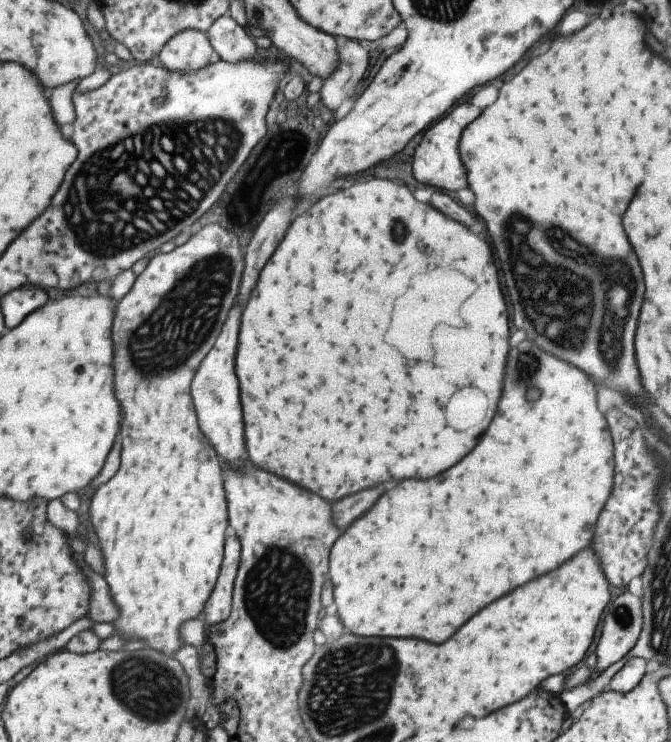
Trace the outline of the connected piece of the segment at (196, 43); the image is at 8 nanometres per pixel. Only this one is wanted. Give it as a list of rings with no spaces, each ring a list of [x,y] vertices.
[[[187,28],[174,34],[157,54],[159,64],[169,72],[195,72],[215,58],[206,33]]]

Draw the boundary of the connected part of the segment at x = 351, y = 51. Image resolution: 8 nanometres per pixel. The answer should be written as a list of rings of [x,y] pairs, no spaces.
[[[345,41],[337,49],[339,60],[331,76],[322,78],[319,98],[328,110],[337,110],[346,99],[354,95],[355,88],[367,74],[368,54],[357,41]]]

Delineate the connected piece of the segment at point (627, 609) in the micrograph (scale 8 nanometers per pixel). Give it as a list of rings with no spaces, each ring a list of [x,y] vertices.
[[[625,590],[605,606],[596,645],[595,672],[622,661],[635,646],[641,630],[641,602]]]

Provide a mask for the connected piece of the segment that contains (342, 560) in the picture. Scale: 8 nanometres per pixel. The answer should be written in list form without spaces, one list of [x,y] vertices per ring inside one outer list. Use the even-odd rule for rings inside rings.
[[[523,340],[517,346],[513,346],[505,360],[505,378],[501,388],[501,398],[497,402],[497,414],[493,416],[487,430],[481,434],[477,446],[465,458],[461,458],[457,464],[447,468],[445,472],[429,478],[429,480],[403,480],[395,488],[389,488],[383,492],[377,502],[357,518],[349,528],[346,528],[331,545],[328,556],[328,574],[333,587],[333,613],[338,617],[341,629],[357,636],[391,636],[391,638],[419,638],[433,644],[443,642],[449,638],[451,630],[457,630],[471,614],[475,614],[479,608],[487,606],[489,602],[497,600],[499,596],[515,590],[517,586],[527,584],[533,578],[539,578],[561,564],[565,564],[569,558],[573,558],[577,552],[590,546],[592,542],[595,524],[603,505],[611,494],[613,484],[613,446],[607,432],[605,417],[597,409],[595,387],[590,378],[587,378],[581,370],[575,366],[545,354],[539,346],[533,346],[531,340]],[[529,388],[539,390],[539,396],[535,400],[527,400],[525,392]]]

